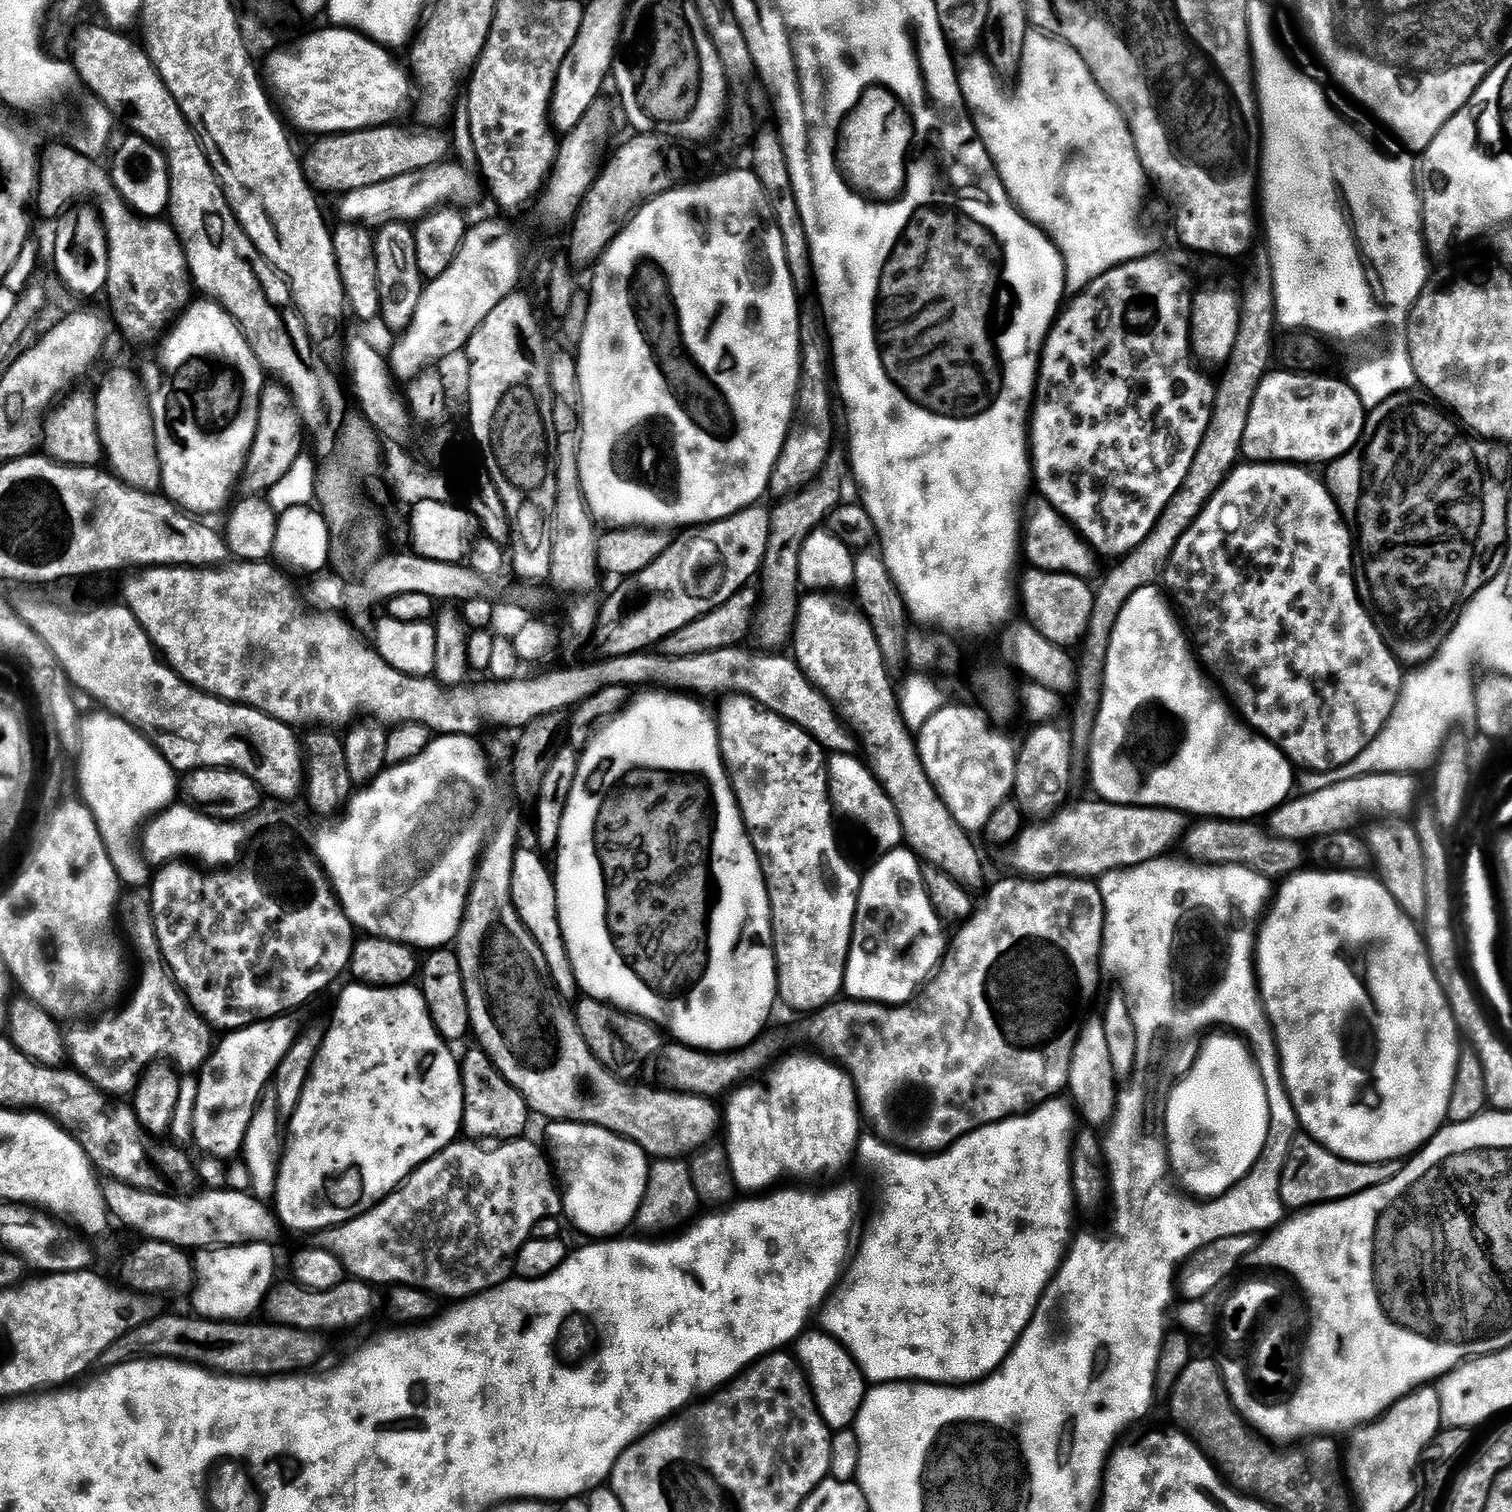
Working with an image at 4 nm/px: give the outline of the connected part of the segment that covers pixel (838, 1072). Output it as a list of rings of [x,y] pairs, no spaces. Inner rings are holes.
[[[813,1057],[781,1059],[767,1073],[769,1076],[765,1084],[749,1083],[727,1097],[726,1147],[737,1189],[744,1191],[745,1188],[748,1191],[745,1193],[760,1194],[776,1186],[771,1184],[778,1183],[783,1176],[820,1176],[823,1172],[840,1172],[851,1162],[852,1156],[854,1160],[862,1136],[862,1113],[856,1099],[856,1087],[842,1068],[827,1059]]]

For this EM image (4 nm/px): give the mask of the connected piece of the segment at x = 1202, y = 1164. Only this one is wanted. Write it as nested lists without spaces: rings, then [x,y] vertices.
[[[1230,1029],[1224,1038],[1217,1038],[1206,1049],[1206,1054],[1195,1065],[1195,1071],[1180,1085],[1171,1099],[1167,1111],[1167,1127],[1170,1132],[1173,1153],[1191,1189],[1199,1194],[1223,1193],[1233,1185],[1249,1165],[1252,1165],[1260,1148],[1268,1139],[1268,1127],[1272,1121],[1272,1104],[1268,1082],[1262,1070],[1260,1050],[1252,1048],[1248,1036],[1234,1036]]]

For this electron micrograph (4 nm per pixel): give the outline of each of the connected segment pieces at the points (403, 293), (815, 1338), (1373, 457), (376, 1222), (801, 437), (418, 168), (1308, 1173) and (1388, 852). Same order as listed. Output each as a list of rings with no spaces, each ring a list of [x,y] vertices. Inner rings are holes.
[[[407,223],[385,224],[375,233],[379,319],[395,334],[403,334],[412,324],[414,310],[426,287],[425,277],[420,275],[416,261],[416,234]]]
[[[823,1330],[812,1331],[805,1331],[804,1335],[795,1341],[794,1355],[800,1361],[800,1367],[804,1369],[804,1374],[812,1385],[816,1407],[820,1409],[822,1418],[828,1423],[829,1428],[839,1430],[853,1427],[864,1401],[866,1391],[864,1374],[857,1366],[856,1359],[834,1337]]]
[[[1406,406],[1406,414],[1410,416],[1397,411],[1385,424],[1385,409],[1371,409],[1364,422],[1360,443],[1345,456],[1339,456],[1327,465],[1328,492],[1336,500],[1341,520],[1352,533],[1356,593],[1373,620],[1388,620],[1388,624],[1379,625],[1380,635],[1393,657],[1404,666],[1427,664],[1445,641],[1440,634],[1444,632],[1444,624],[1448,624],[1444,616],[1448,616],[1448,612],[1452,612],[1452,608],[1456,608],[1464,596],[1473,600],[1478,594],[1474,566],[1476,562],[1482,564],[1478,560],[1478,552],[1486,524],[1486,498],[1510,496],[1510,478],[1502,478],[1494,470],[1494,450],[1497,445],[1465,434],[1451,415],[1435,407],[1429,406],[1418,416],[1415,406]],[[1399,616],[1436,616],[1436,624],[1416,624],[1416,620],[1408,620],[1408,628],[1398,630],[1394,621]]]
[[[528,1138],[519,1140],[509,1140],[501,1143],[493,1152],[483,1152],[480,1148],[471,1148],[468,1144],[456,1142],[451,1145],[450,1153],[456,1161],[448,1168],[447,1151],[439,1152],[437,1156],[431,1156],[421,1168],[412,1171],[411,1176],[396,1189],[391,1192],[379,1204],[373,1206],[368,1212],[364,1212],[358,1218],[349,1220],[346,1224],[338,1224],[334,1228],[325,1228],[315,1233],[314,1240],[321,1248],[322,1253],[327,1254],[337,1260],[339,1267],[353,1280],[363,1280],[366,1284],[379,1286],[379,1284],[400,1284],[401,1289],[416,1289],[419,1292],[427,1293],[433,1298],[445,1296],[448,1302],[459,1302],[467,1300],[469,1296],[476,1296],[479,1292],[488,1292],[492,1288],[497,1288],[509,1279],[514,1272],[513,1261],[516,1259],[518,1250],[522,1245],[531,1239],[531,1230],[538,1222],[548,1217],[559,1217],[562,1212],[562,1192],[554,1179],[554,1168],[550,1163],[549,1157],[542,1149],[531,1144]]]
[[[808,314],[800,318],[800,393],[796,396],[796,414],[792,417],[792,427],[788,429],[788,437],[782,446],[782,454],[772,471],[768,483],[768,492],[776,498],[787,498],[801,492],[819,472],[824,469],[832,448],[832,400],[828,397],[830,392],[830,352],[822,339],[822,324],[811,320]]]
[[[397,126],[360,128],[357,132],[324,134],[305,156],[302,156],[304,177],[317,193],[343,194],[362,190],[366,186],[378,186],[390,178],[398,178],[411,172],[425,172],[436,164],[445,163],[450,156],[449,137],[440,130],[402,132]]]
[[[1307,1134],[1297,1135],[1292,1145],[1300,1154],[1298,1158],[1304,1160],[1304,1166],[1292,1164],[1290,1168],[1284,1168],[1280,1175],[1280,1200],[1288,1210],[1307,1210],[1318,1204],[1332,1204],[1335,1200],[1357,1196],[1374,1186],[1382,1186],[1382,1182],[1394,1178],[1398,1171],[1397,1165],[1392,1162],[1359,1164],[1353,1160],[1344,1160]]]
[[[1384,822],[1366,836],[1366,843],[1374,857],[1375,867],[1384,871],[1382,883],[1390,890],[1394,902],[1412,919],[1420,922],[1428,915],[1428,889],[1430,872],[1425,865],[1424,850],[1417,829],[1408,822]]]

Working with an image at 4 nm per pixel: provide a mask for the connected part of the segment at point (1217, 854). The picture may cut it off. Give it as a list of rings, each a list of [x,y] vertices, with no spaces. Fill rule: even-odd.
[[[1204,818],[1199,822],[1193,823],[1189,827],[1183,841],[1182,848],[1188,851],[1187,859],[1197,864],[1237,864],[1243,868],[1249,868],[1266,877],[1269,882],[1280,882],[1289,876],[1295,876],[1297,872],[1305,867],[1304,856],[1306,860],[1306,852],[1304,852],[1299,843],[1295,840],[1287,840],[1286,838],[1278,838],[1267,827],[1261,826],[1259,823],[1249,822],[1246,820],[1225,820],[1223,818]]]

